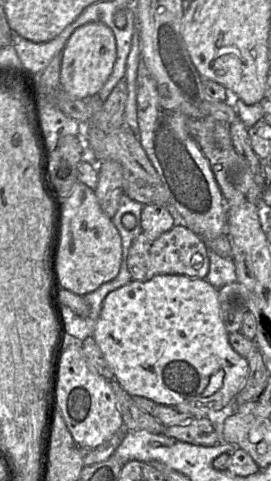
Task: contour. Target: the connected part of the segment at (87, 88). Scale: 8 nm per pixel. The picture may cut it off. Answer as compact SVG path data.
M89 22L78 27L62 50L60 88L76 99L99 94L113 71L116 61L116 40L113 31L101 22Z

